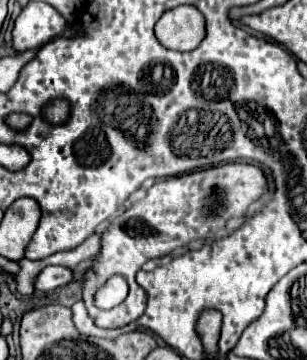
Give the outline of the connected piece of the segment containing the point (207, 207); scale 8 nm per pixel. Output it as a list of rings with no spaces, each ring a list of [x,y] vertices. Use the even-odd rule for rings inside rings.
[[[225,163],[219,167],[155,181],[143,201],[137,201],[133,207],[117,215],[103,231],[99,259],[95,267],[87,271],[83,285],[83,301],[89,315],[101,327],[123,327],[135,321],[145,311],[145,291],[135,283],[135,275],[149,259],[169,255],[175,249],[185,247],[197,239],[203,241],[213,233],[223,233],[229,219],[243,217],[249,205],[259,201],[267,191],[269,187],[263,171],[249,163]],[[113,275],[123,275],[127,279],[131,287],[129,295],[121,305],[109,311],[101,311],[95,307],[95,293]]]

